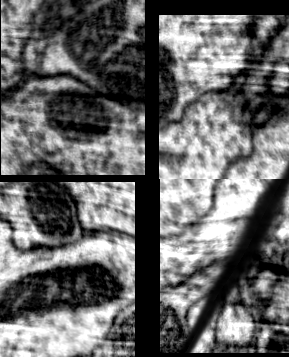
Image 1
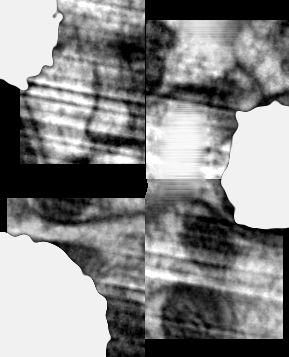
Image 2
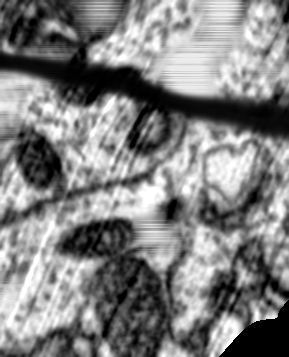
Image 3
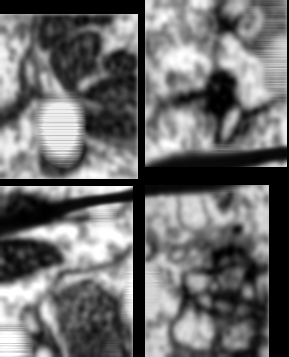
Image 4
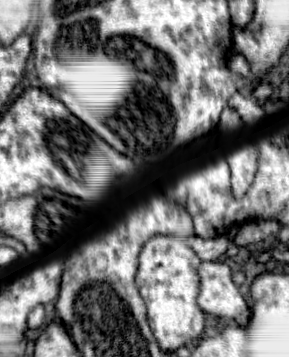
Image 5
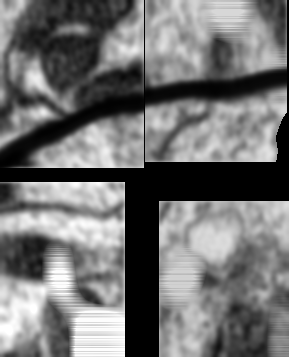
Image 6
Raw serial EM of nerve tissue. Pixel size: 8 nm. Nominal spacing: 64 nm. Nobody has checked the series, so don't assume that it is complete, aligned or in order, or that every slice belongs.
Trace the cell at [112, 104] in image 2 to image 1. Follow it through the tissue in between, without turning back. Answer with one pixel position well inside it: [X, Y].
[233, 325]

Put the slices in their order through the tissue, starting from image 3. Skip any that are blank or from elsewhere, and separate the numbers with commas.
3, 6, 1, 4, 2, 5

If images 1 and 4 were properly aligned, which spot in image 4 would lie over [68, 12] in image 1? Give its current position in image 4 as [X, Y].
[56, 33]

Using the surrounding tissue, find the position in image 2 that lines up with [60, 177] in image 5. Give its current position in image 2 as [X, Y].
[188, 267]

